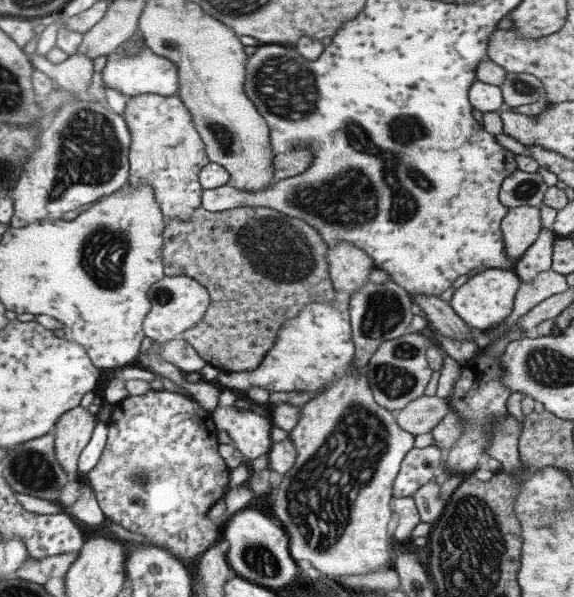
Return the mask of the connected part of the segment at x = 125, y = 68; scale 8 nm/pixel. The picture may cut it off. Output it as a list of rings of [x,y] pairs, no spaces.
[[[144,39],[142,43],[145,43],[145,47],[136,54],[126,54],[126,49],[123,47],[126,47],[128,43],[125,42],[107,56],[108,62],[102,71],[102,80],[106,89],[107,87],[120,89],[121,93],[126,93],[129,98],[149,93],[164,95],[165,97],[176,95],[180,89],[179,67],[173,60],[157,55]]]

